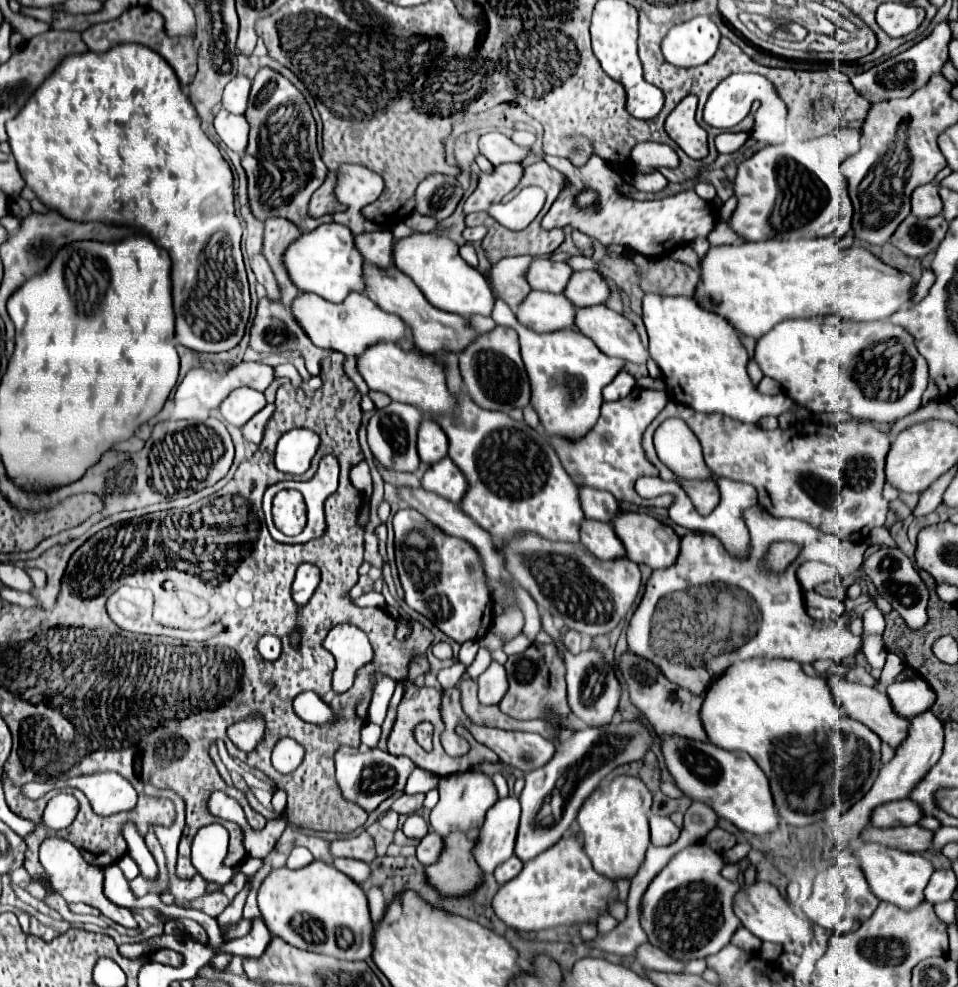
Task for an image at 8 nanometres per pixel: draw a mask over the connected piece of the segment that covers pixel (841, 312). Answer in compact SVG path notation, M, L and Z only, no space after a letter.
M814 238L814 240L764 240L744 242L738 246L716 246L710 248L700 266L702 282L696 290L696 300L710 312L720 312L738 332L762 338L782 320L788 318L816 318L834 314L842 320L852 322L874 322L886 320L902 306L910 304L914 294L914 278L894 266L886 266L878 256L862 246L840 248L836 238Z

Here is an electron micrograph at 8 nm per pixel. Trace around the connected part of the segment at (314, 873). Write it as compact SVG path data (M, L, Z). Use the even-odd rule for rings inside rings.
M314 860L300 870L274 870L260 886L258 908L268 930L300 950L318 952L350 962L366 960L372 954L374 924L370 918L366 894L352 878L326 862ZM344 930L352 934L352 942L346 948L338 946L338 932Z

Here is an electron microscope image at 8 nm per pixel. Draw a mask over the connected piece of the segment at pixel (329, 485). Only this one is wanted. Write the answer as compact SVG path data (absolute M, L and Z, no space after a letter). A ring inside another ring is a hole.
M328 454L328 456L324 456L320 460L320 468L314 474L314 478L310 478L306 482L278 482L278 484L272 484L266 490L266 496L264 496L266 526L268 526L268 530L270 530L270 534L272 534L272 538L276 542L300 544L300 542L308 542L312 538L322 536L322 532L324 532L324 500L330 494L336 492L336 488L338 488L338 474L340 474L340 464L338 464L336 456ZM282 488L294 488L298 492L304 492L304 500L306 500L306 506L308 506L308 526L302 530L302 534L298 534L298 538L286 538L274 526L274 520L272 520L272 512L270 512L272 510L272 498Z

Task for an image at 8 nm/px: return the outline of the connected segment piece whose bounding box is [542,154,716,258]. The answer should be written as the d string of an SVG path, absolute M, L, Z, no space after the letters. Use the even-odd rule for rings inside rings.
M592 154L584 166L574 166L568 158L558 158L558 156L546 156L546 162L568 176L566 190L562 190L558 200L552 204L550 216L542 218L542 228L546 230L564 228L570 224L576 230L588 234L590 238L600 240L604 246L618 244L646 258L650 256L660 258L668 252L674 252L680 246L690 244L696 238L708 238L708 234L716 226L716 212L712 204L702 200L694 190L684 190L660 200L638 202L618 192L618 184L622 182L620 176L612 170L612 166L606 160L602 160L596 154ZM588 188L592 188L598 194L598 204L590 206L590 210L582 210L576 206L574 196L580 190Z

